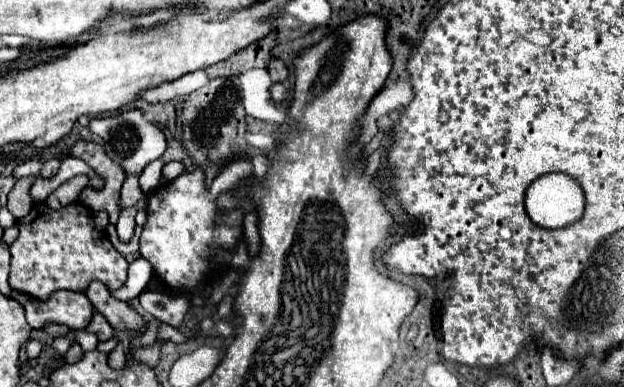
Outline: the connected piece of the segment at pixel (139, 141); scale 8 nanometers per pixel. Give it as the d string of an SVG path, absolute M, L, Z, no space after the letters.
M133 108L133 110L123 110L115 116L107 116L107 118L95 118L89 122L89 130L97 136L103 138L105 142L105 154L121 164L123 172L125 172L125 182L123 182L123 188L121 188L121 208L123 206L133 206L141 196L141 188L139 188L139 174L143 172L143 168L161 158L165 148L167 148L167 138L163 134L163 130L159 126L155 126L153 122L149 122L143 114L143 110L139 108Z

